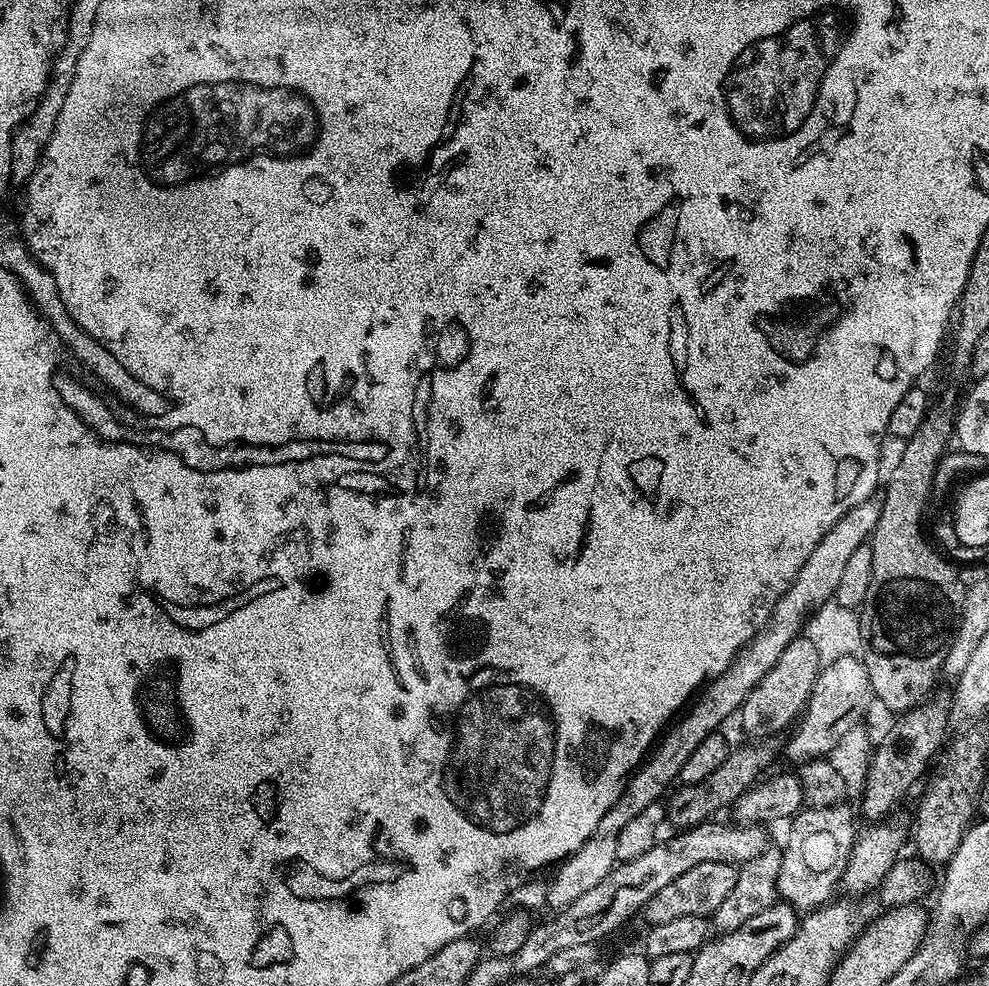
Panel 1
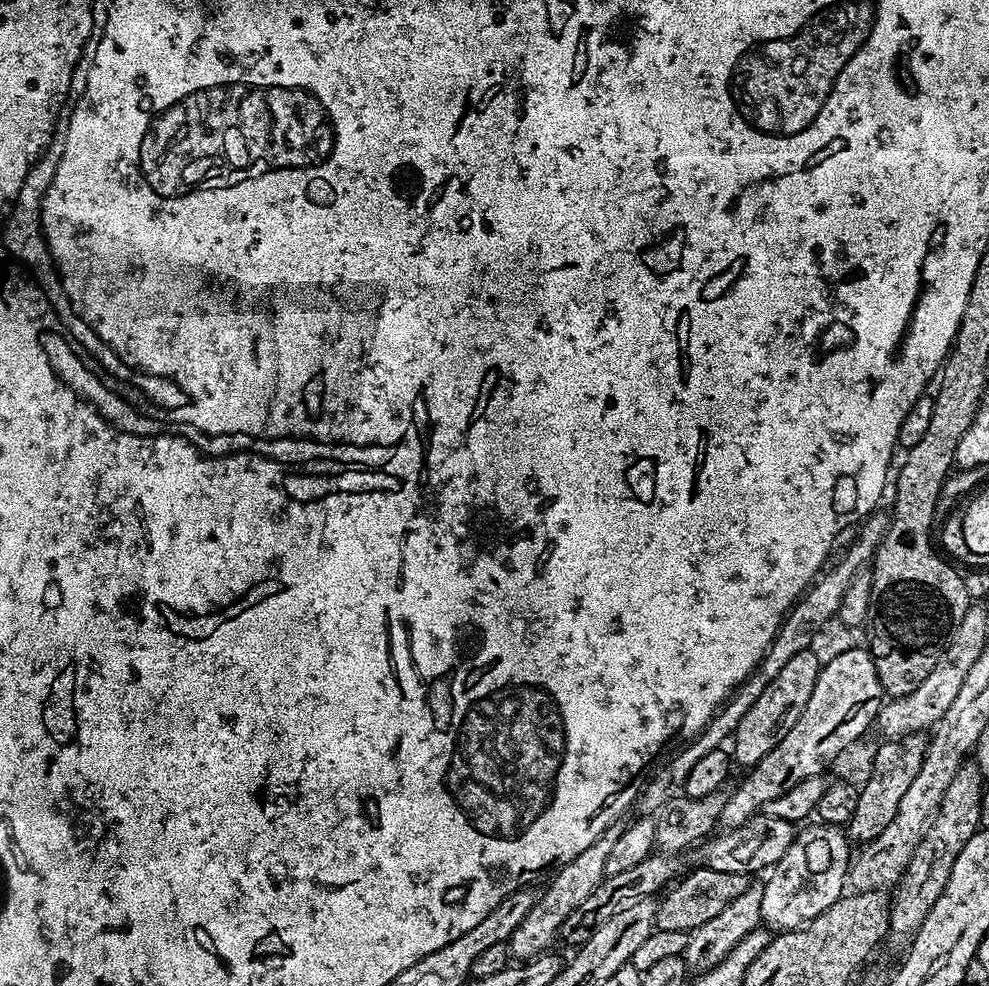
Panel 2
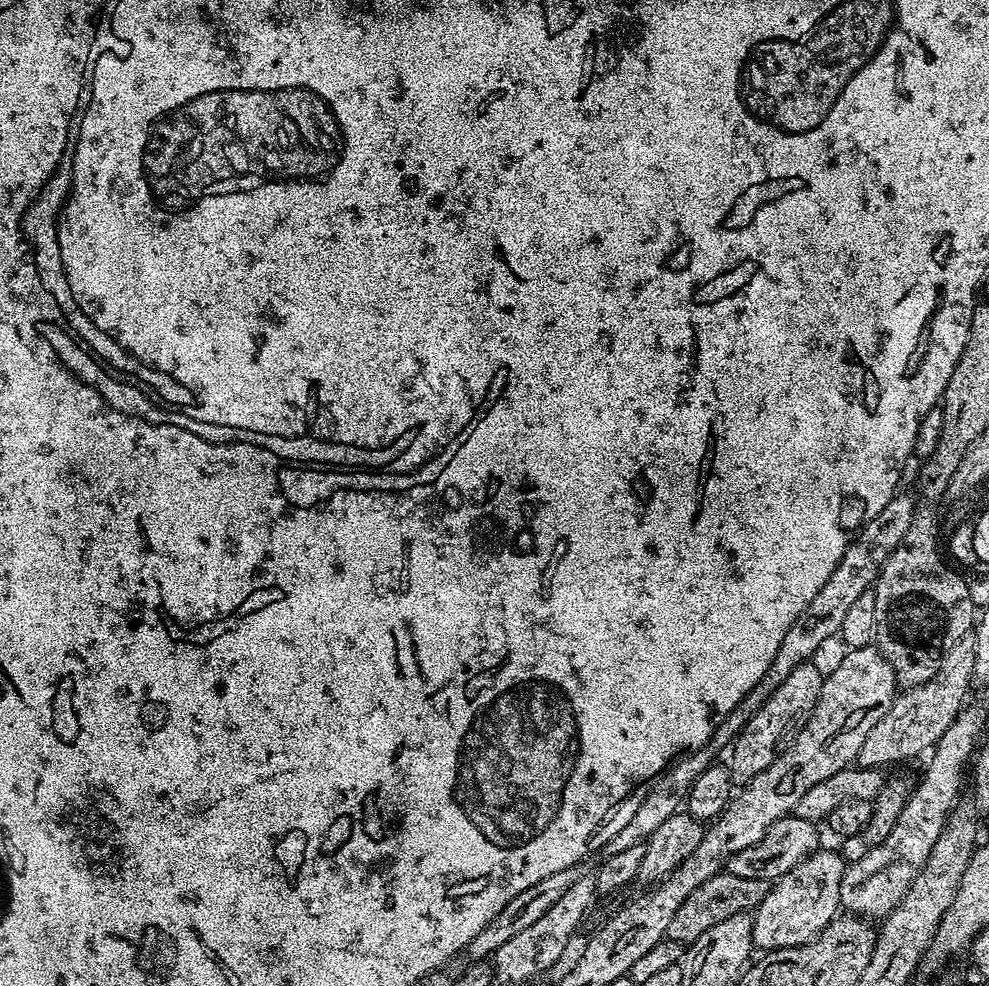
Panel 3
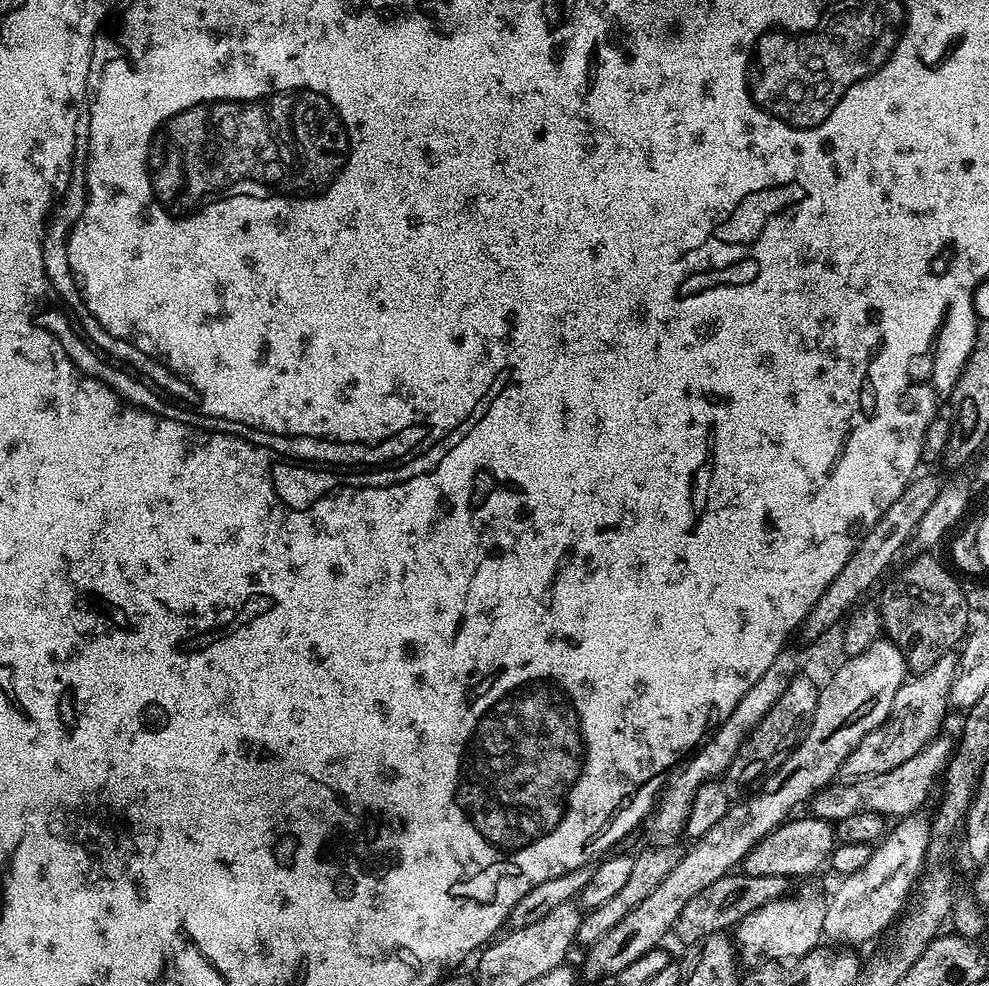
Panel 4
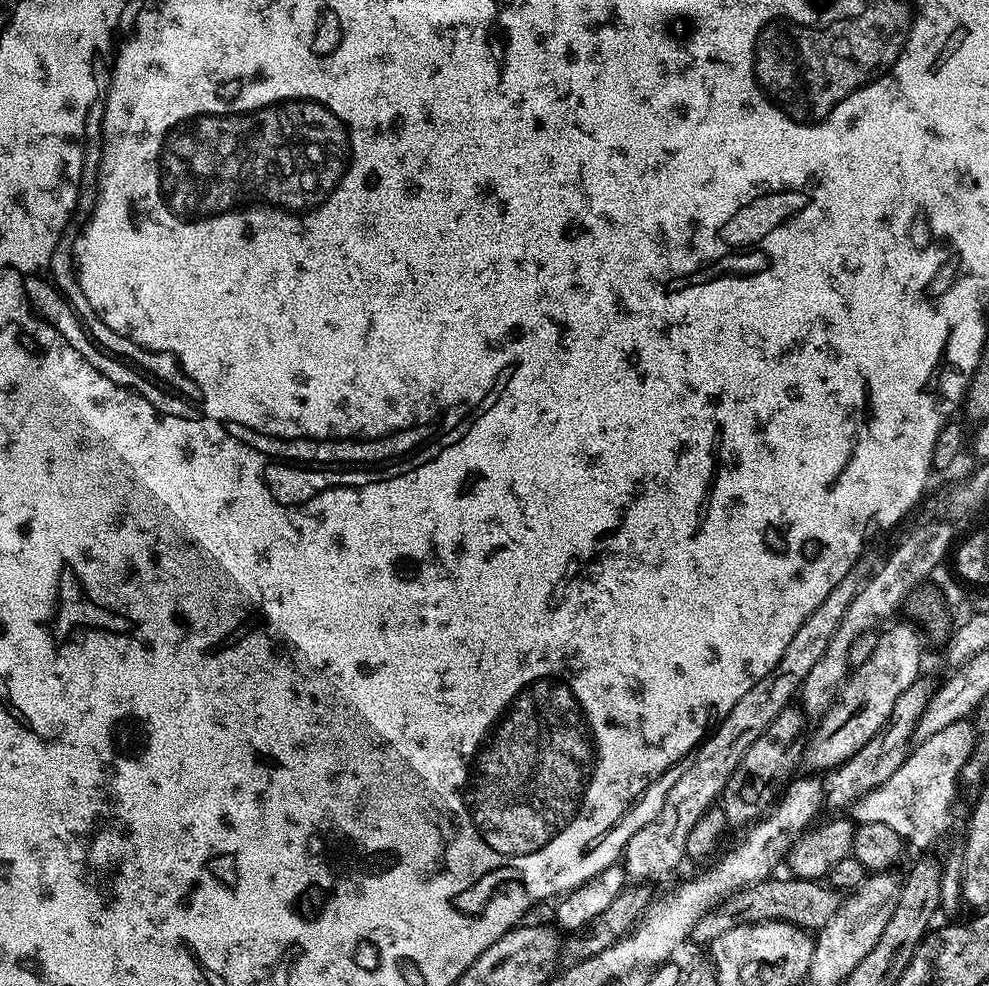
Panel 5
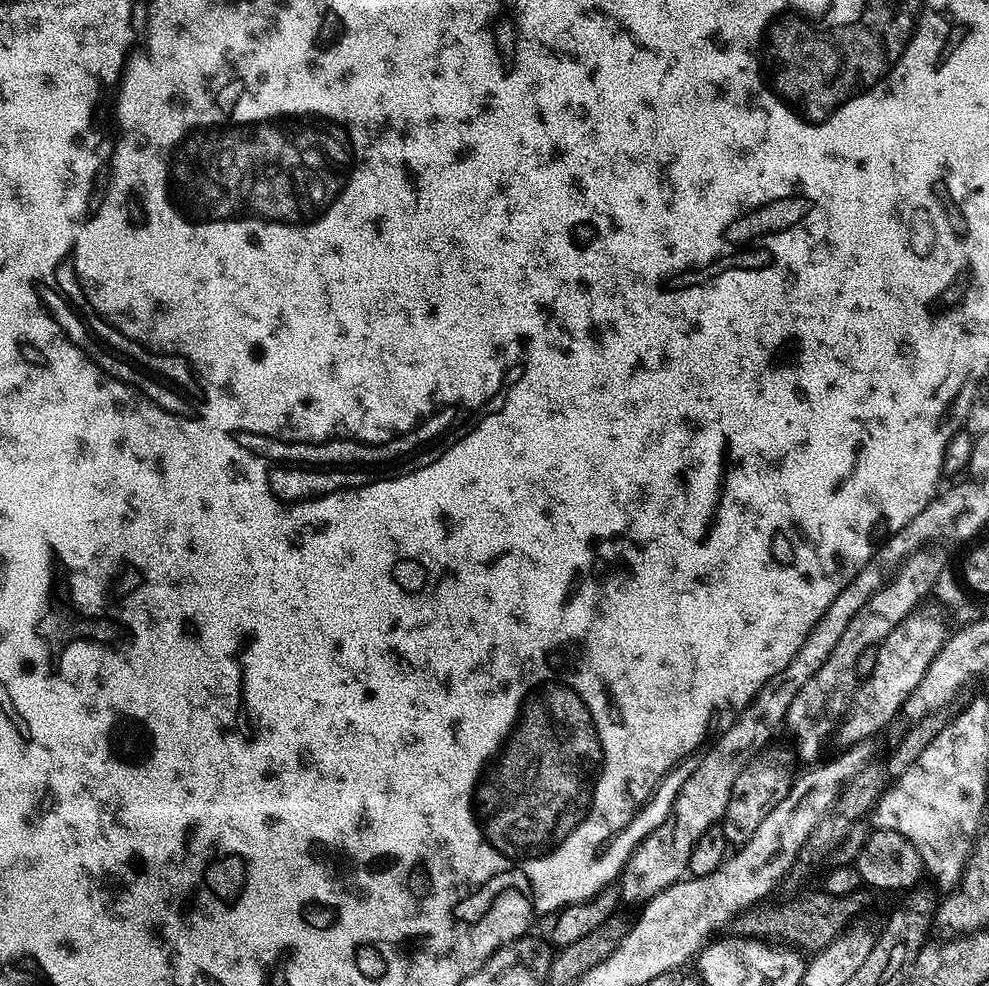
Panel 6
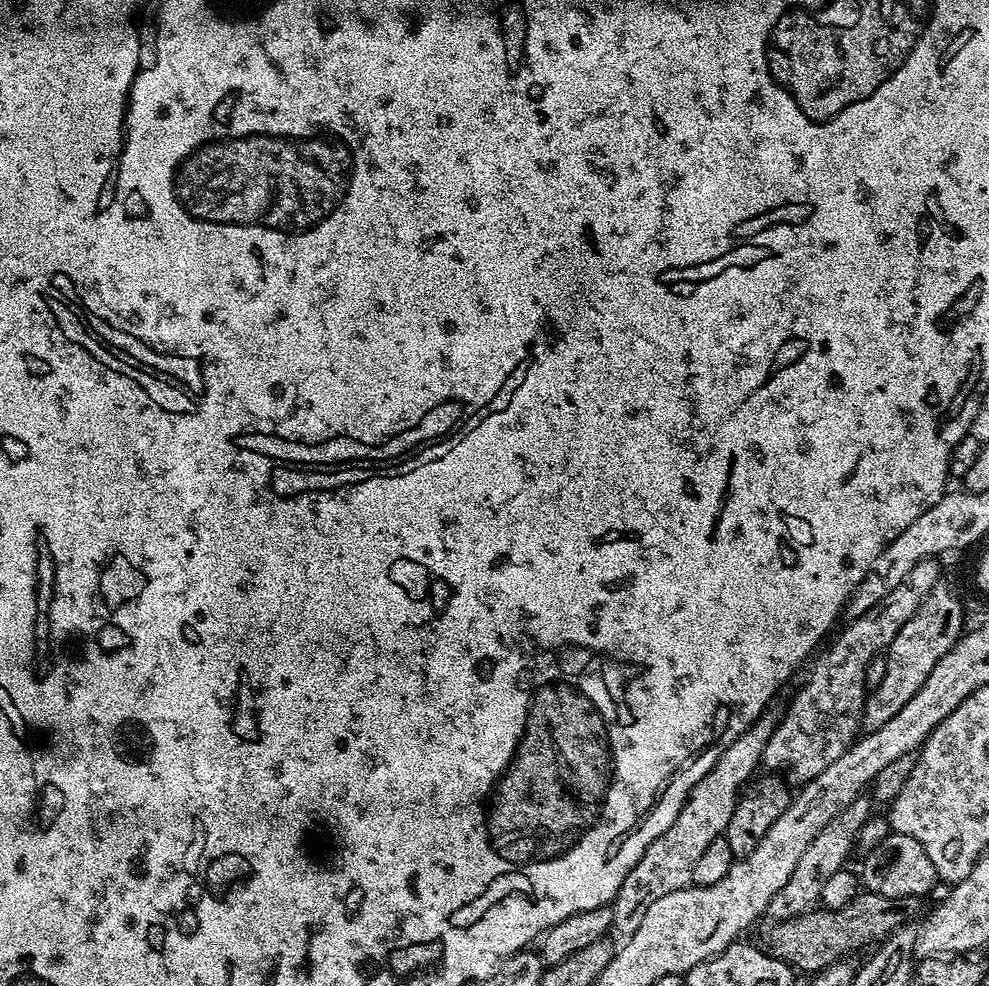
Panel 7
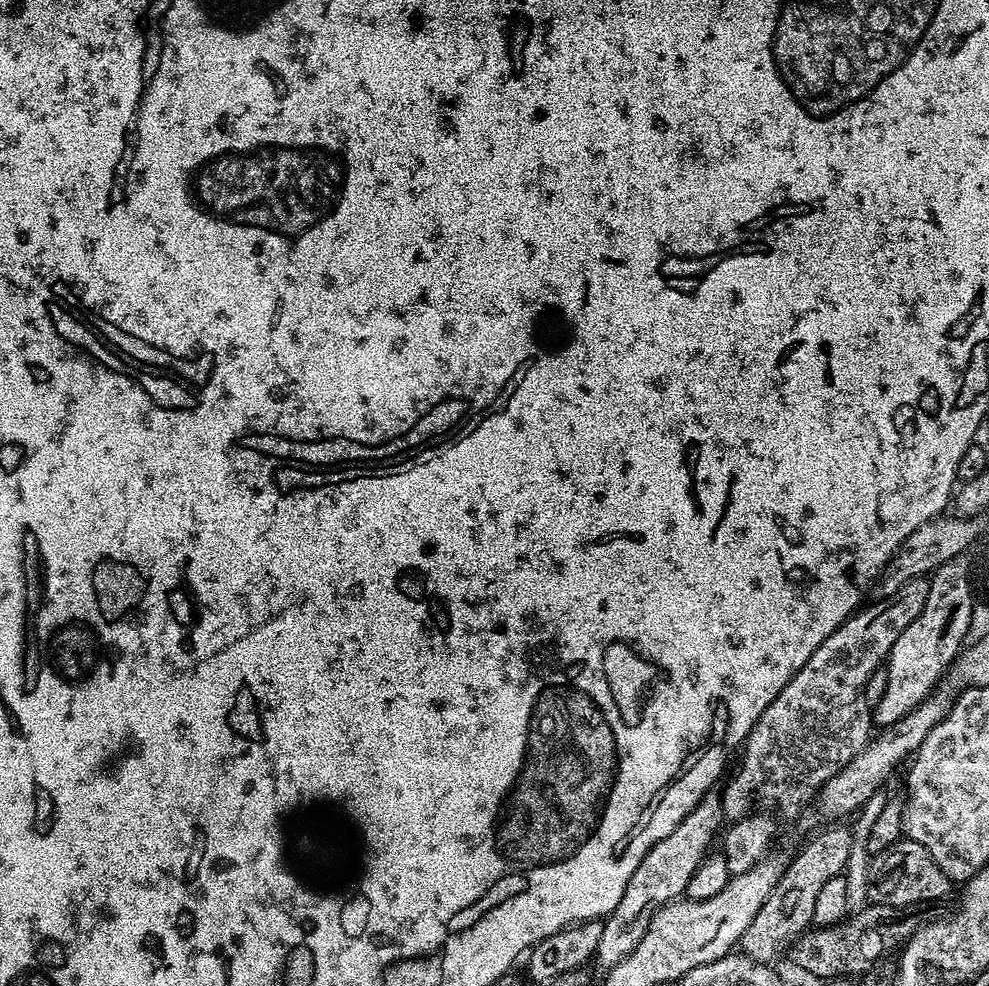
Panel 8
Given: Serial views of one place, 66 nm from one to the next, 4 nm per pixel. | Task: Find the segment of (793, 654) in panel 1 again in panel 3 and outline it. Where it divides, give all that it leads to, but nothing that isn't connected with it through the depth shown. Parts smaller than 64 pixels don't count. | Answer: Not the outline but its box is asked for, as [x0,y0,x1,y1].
[726,663,825,785]

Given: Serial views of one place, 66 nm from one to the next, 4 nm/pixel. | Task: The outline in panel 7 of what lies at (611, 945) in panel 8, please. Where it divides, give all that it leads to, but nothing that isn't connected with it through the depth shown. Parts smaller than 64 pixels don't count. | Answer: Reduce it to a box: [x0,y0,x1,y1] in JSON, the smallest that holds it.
[610,710,778,938]

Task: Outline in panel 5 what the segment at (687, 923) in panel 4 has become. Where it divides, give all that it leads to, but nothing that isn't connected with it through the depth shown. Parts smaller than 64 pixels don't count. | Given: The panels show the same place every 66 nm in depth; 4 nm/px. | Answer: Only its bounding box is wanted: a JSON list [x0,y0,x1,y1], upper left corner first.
[690,878,841,946]

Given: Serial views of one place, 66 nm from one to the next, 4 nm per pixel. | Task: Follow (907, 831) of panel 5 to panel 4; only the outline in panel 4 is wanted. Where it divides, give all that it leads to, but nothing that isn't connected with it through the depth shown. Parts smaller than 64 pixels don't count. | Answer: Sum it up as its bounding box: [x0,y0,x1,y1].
[810,738,953,822]

